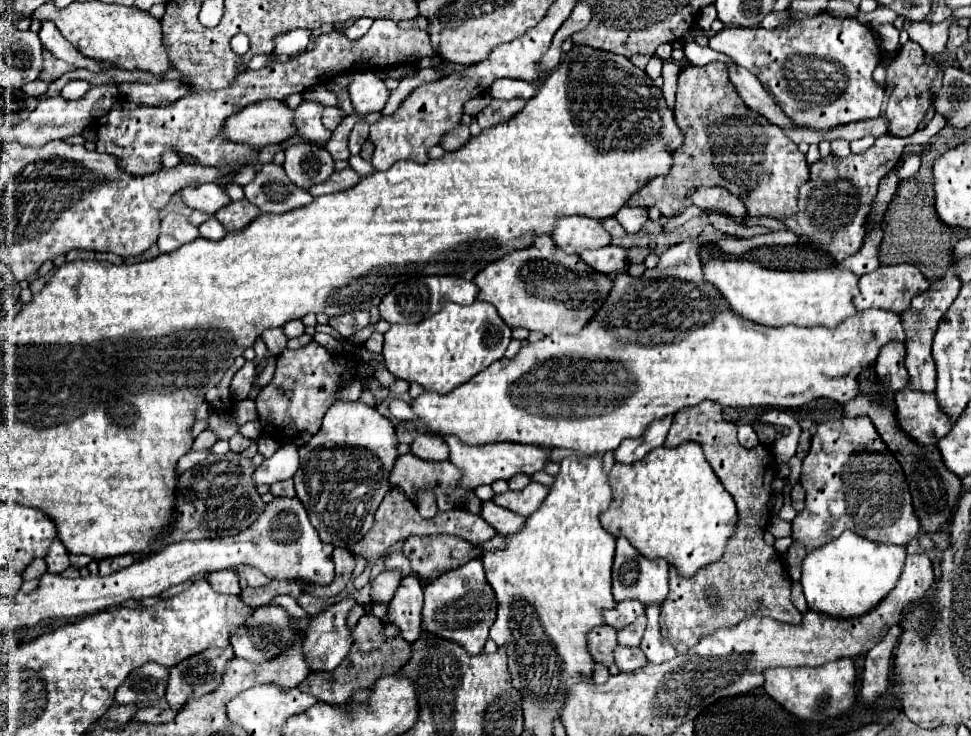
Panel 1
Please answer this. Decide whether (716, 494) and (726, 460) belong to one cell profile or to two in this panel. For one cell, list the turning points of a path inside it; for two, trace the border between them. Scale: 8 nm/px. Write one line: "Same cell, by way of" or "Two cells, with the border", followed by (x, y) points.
Two cells, with the border (692, 441), (700, 444), (708, 464), (716, 473), (724, 488), (734, 498), (739, 516), (736, 529)

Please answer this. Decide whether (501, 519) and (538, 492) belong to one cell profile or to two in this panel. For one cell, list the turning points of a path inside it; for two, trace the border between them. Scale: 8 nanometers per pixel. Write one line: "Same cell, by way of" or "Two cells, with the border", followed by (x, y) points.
Two cells, with the border (491, 501), (494, 502), (494, 504), (501, 506), (502, 508), (511, 510), (512, 512), (519, 514), (520, 516), (527, 517)

